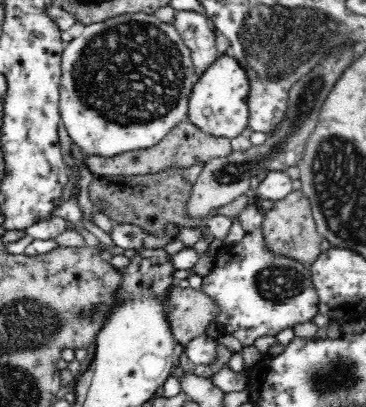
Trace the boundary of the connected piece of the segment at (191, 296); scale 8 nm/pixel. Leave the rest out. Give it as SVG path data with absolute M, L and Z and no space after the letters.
M175 283L162 296L164 317L174 339L187 344L192 338L207 333L207 325L214 320L216 306L200 290L181 288Z

